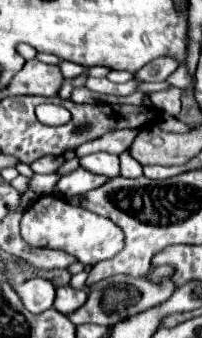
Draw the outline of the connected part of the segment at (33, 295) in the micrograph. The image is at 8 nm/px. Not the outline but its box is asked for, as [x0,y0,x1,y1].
[16,277,54,313]

